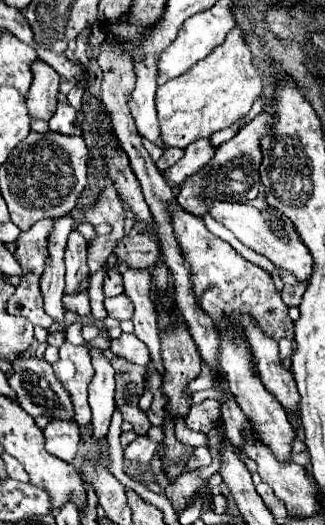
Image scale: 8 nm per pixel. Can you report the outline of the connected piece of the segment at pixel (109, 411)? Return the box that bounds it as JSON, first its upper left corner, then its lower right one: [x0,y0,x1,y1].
[90,350,114,440]

